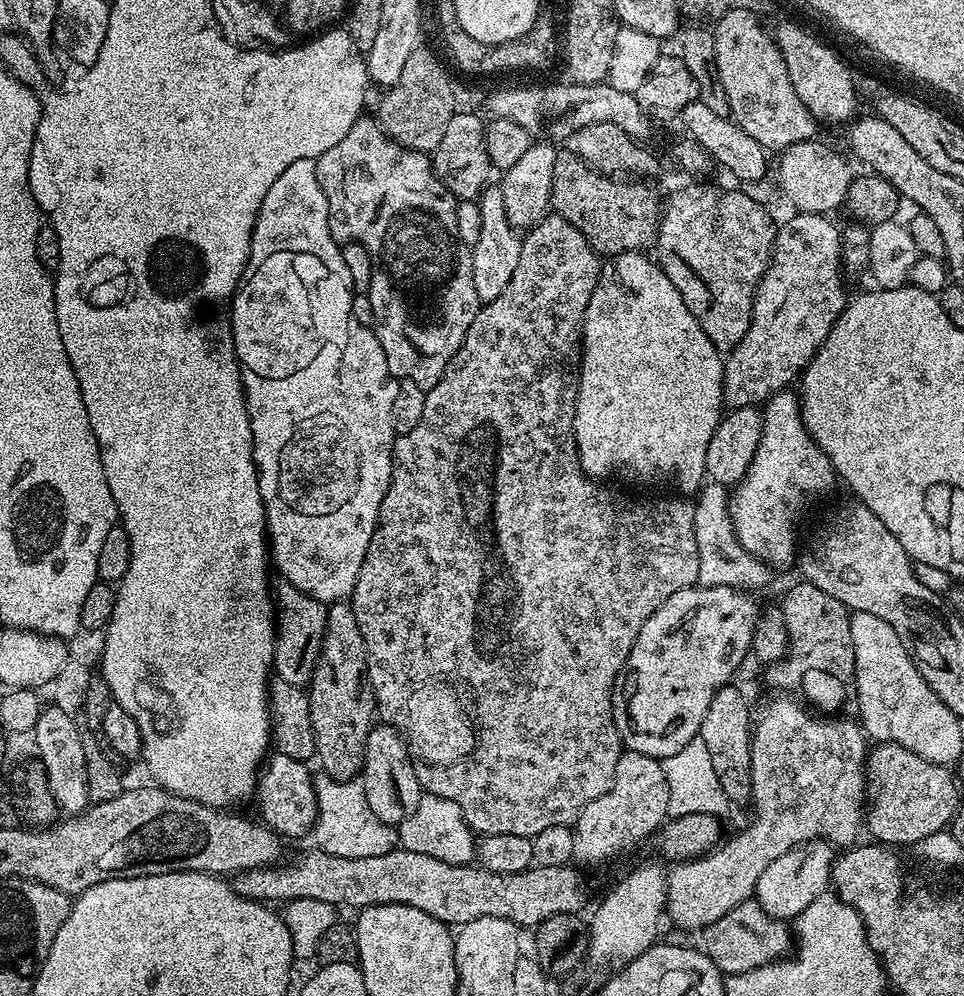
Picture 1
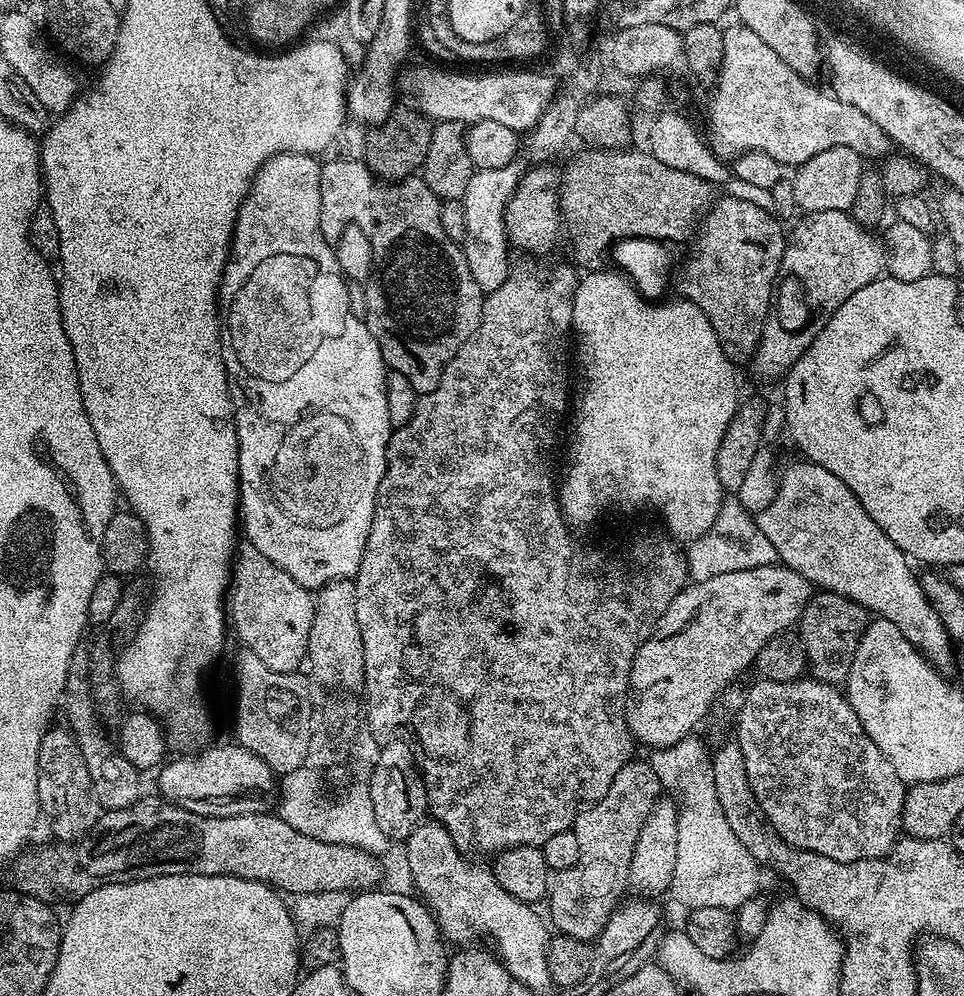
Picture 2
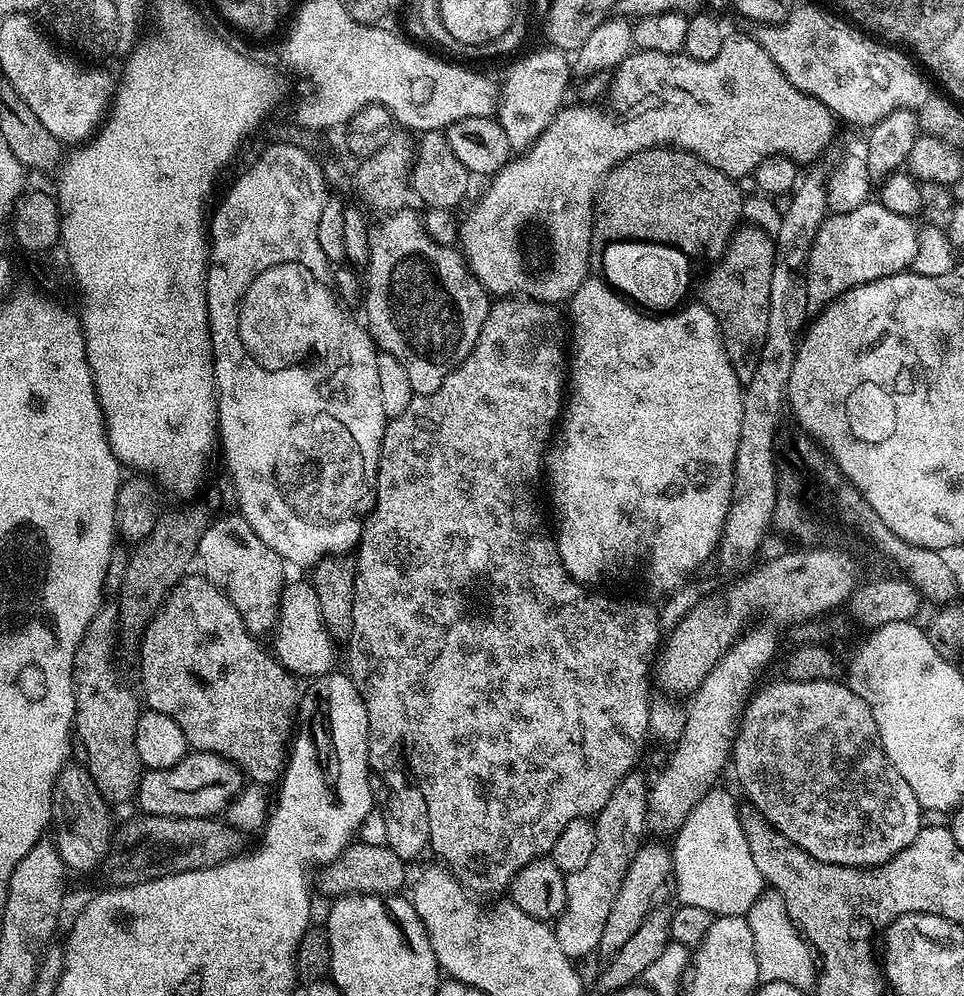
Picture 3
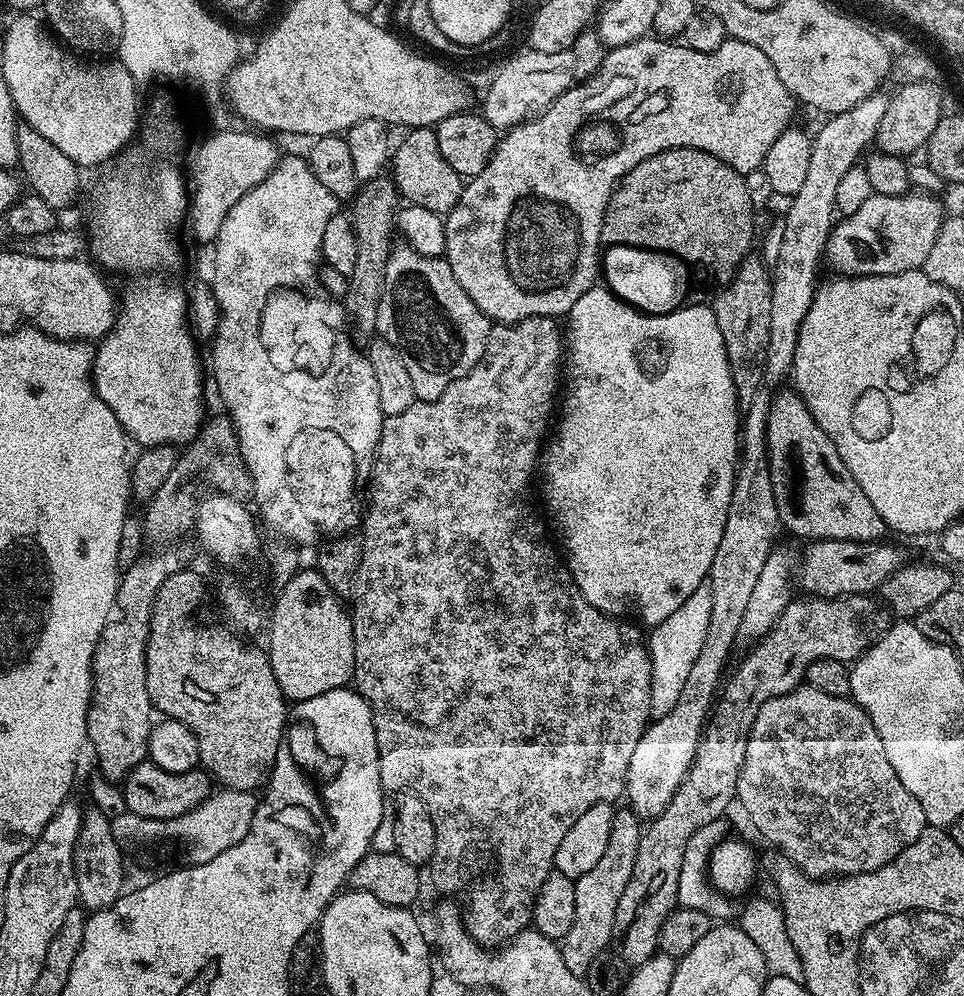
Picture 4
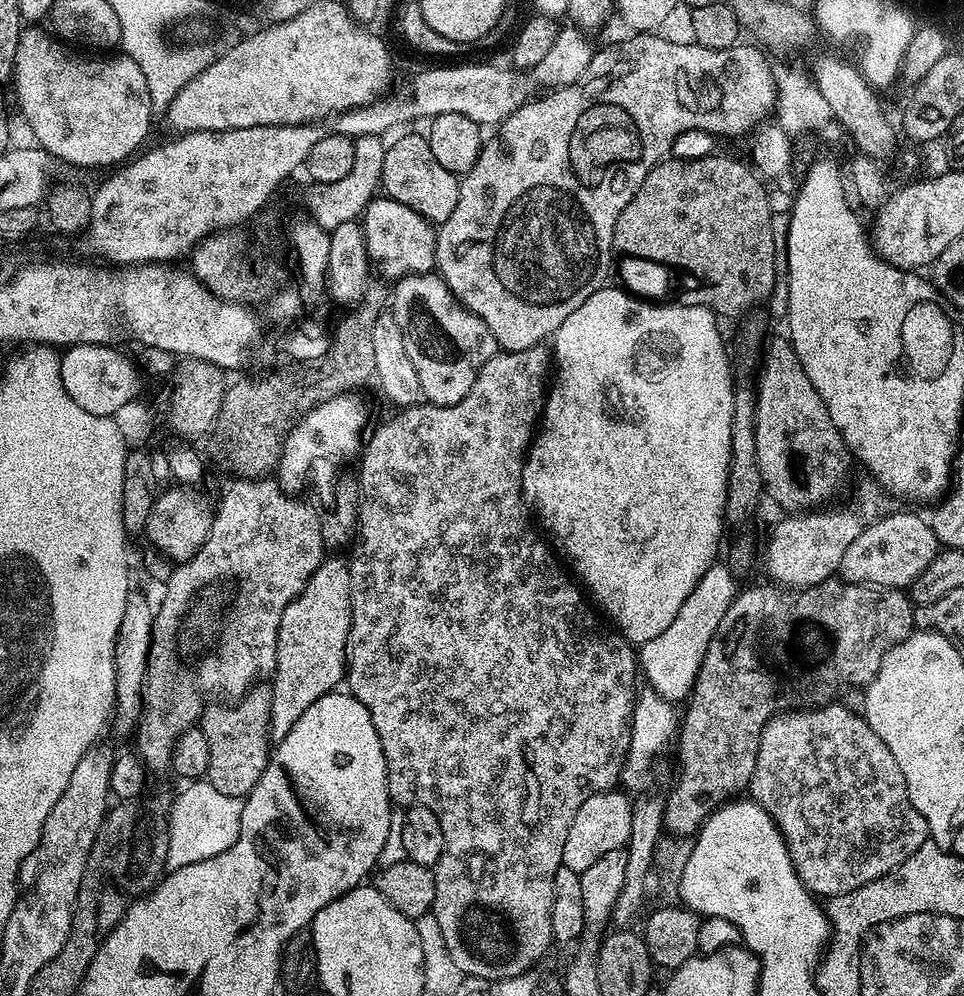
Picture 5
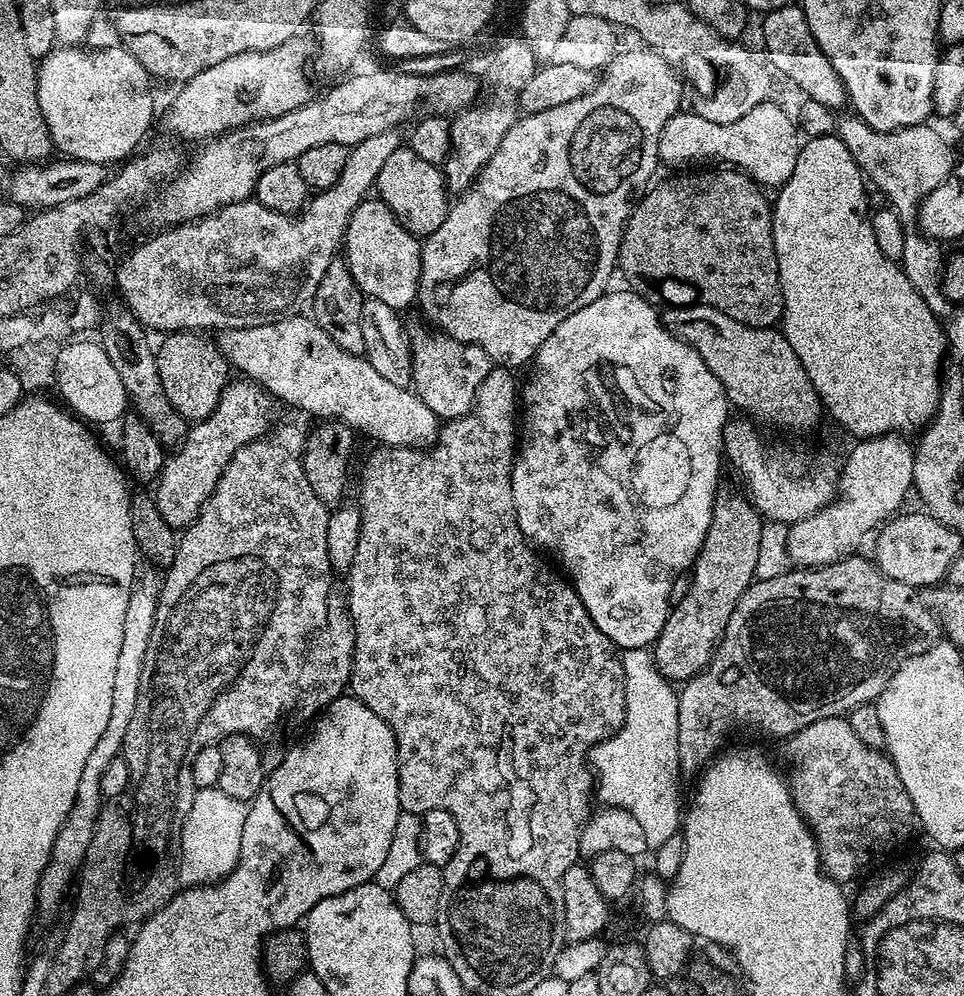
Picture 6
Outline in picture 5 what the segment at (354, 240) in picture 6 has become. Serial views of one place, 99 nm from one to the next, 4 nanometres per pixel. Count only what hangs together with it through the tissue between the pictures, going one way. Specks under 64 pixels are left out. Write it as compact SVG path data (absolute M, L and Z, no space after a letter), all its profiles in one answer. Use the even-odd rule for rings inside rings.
M379 199L364 204L362 217L364 249L368 252L369 265L377 268L388 282L401 280L403 276L431 273L436 266L437 229L420 214L410 210L410 206L402 206L402 202L397 200Z

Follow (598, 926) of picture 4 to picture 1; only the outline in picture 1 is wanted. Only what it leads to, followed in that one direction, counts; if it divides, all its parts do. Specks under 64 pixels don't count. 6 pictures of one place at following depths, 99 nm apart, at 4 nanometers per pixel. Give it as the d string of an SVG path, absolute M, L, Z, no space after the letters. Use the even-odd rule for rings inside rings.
M621 751L610 790L606 790L602 798L594 798L594 802L587 804L572 828L575 863L580 866L604 864L626 855L669 819L669 806L670 786L666 786L663 763L653 756Z

